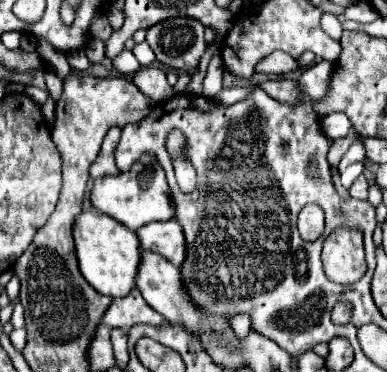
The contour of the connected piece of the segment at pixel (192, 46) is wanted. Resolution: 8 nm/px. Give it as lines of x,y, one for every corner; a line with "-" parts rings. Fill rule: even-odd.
166,19
148,29
146,41
160,63
188,73
196,69
206,51
204,25
196,19

